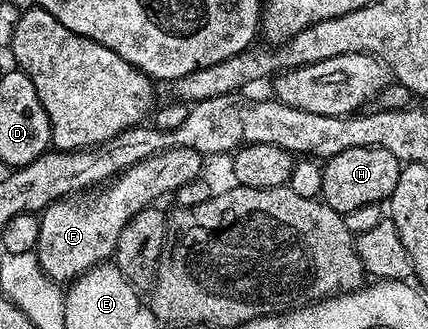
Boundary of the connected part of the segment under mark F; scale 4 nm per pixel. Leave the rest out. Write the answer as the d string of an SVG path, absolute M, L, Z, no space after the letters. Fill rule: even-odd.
M174 147L150 155L119 174L97 197L89 201L61 199L47 205L39 214L40 230L35 254L45 276L57 283L71 283L87 269L107 262L116 252L118 235L128 228L128 220L149 208L159 197L175 194L205 171L205 154L190 147ZM113 184L113 185L112 185ZM112 185L112 186L111 186ZM104 189L104 190L103 190Z

